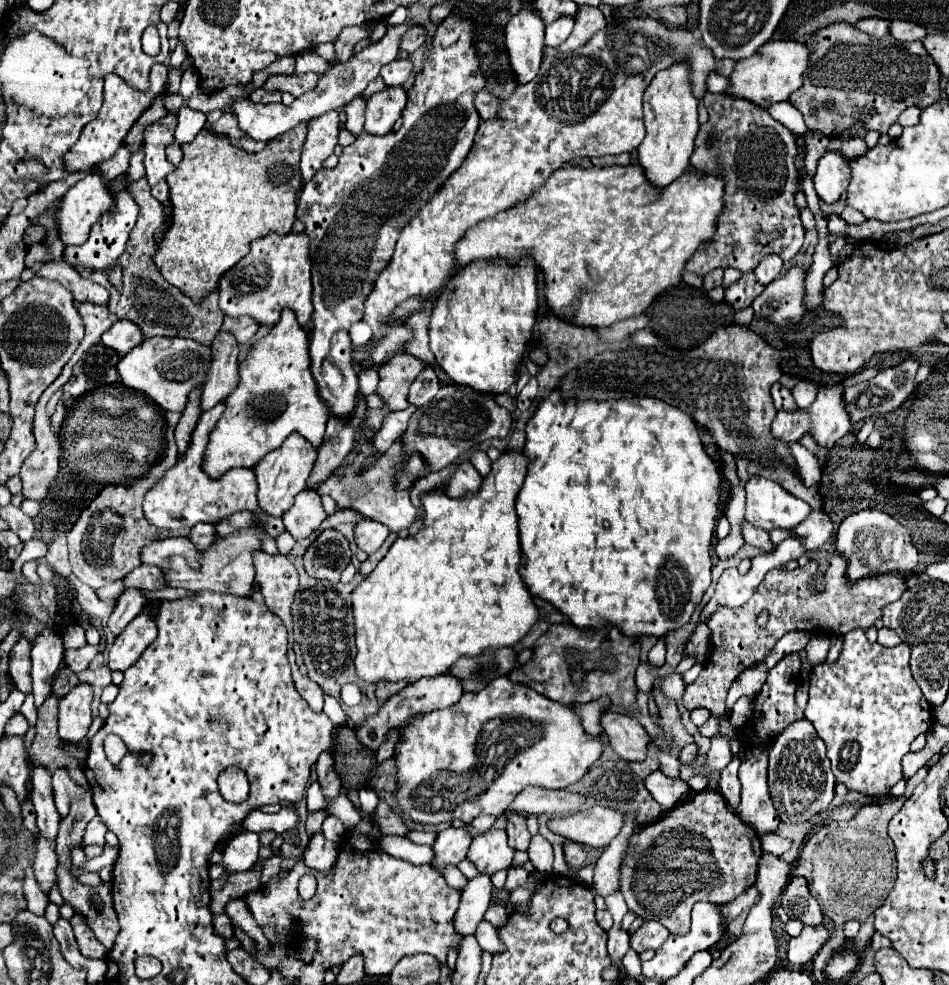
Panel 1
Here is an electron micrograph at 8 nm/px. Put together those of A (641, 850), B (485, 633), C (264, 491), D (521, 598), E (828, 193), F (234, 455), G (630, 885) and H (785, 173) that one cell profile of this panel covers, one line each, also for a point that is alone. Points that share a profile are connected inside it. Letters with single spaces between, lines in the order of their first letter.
A G
B D
C
E
F
H

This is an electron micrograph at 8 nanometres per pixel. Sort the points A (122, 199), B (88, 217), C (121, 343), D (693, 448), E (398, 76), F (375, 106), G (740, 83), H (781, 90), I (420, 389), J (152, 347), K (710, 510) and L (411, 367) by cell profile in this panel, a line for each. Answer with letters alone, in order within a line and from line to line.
A
B
C
D K
E
F
G H
I
J
L

